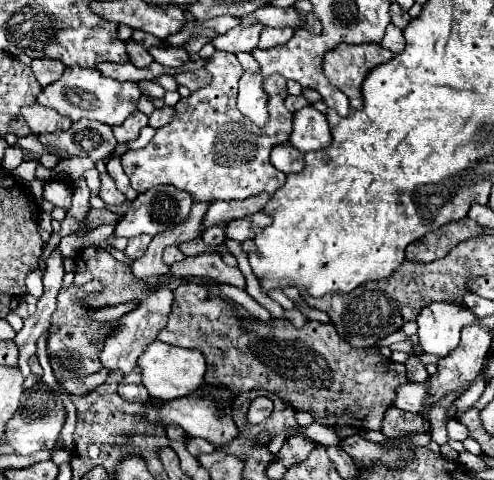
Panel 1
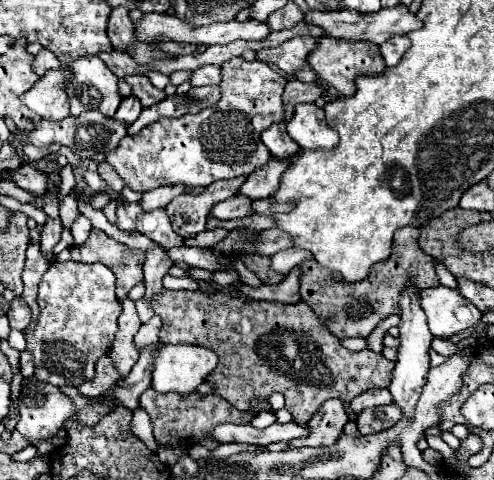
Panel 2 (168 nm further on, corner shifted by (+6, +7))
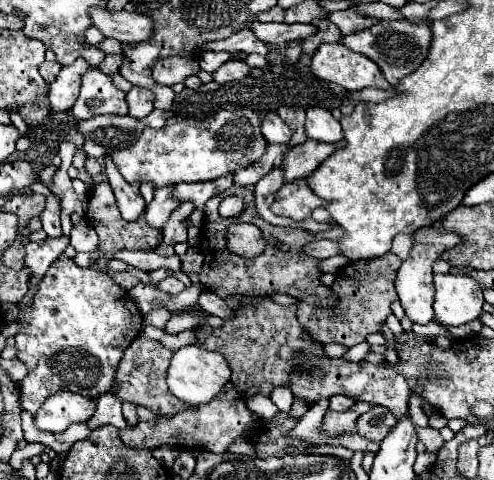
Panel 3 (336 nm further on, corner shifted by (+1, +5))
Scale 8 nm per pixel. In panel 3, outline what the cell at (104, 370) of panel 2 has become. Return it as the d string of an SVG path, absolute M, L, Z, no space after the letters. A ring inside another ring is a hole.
M137 336L131 342L131 346L125 350L125 356L123 356L121 364L119 364L119 370L117 370L117 376L115 376L115 384L113 384L117 396L121 400L145 406L145 408L153 410L161 418L171 418L171 416L175 416L175 414L179 414L183 410L195 408L195 406L175 398L171 394L171 390L167 388L165 379L171 356L173 356L173 352L169 352L163 344L159 344L159 342L155 342L155 340L147 338L147 336Z

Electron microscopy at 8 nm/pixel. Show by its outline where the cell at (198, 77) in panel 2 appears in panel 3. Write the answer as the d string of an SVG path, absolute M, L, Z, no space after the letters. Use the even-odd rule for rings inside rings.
M229 60L225 62L223 66L219 66L215 72L213 72L213 80L219 82L219 84L225 84L225 82L231 82L231 80L239 80L239 78L245 78L249 76L249 66L241 60Z

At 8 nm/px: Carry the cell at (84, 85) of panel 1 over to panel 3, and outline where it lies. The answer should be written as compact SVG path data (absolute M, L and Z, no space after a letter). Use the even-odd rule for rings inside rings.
M89 68L83 74L81 94L71 112L77 120L89 120L97 114L127 114L125 92L115 88L101 70Z

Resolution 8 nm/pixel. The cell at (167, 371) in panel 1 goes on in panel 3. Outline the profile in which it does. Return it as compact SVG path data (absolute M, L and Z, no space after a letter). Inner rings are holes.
M185 346L177 350L171 360L171 366L167 372L167 384L169 384L169 390L179 400L189 404L205 404L223 390L223 386L229 382L229 376L231 376L229 364L219 352L209 352L203 346Z

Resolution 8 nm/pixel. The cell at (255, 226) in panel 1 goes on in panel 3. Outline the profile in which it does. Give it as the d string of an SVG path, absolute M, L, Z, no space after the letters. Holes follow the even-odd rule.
M299 178L297 182L285 182L281 186L281 190L277 192L277 198L275 198L271 210L275 214L289 216L293 220L305 220L319 206L325 206L325 200L321 200L309 188L305 178Z

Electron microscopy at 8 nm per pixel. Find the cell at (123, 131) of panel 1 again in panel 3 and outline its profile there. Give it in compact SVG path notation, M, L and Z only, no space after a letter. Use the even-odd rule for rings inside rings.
M133 86L127 94L127 106L133 118L145 118L153 110L153 92Z

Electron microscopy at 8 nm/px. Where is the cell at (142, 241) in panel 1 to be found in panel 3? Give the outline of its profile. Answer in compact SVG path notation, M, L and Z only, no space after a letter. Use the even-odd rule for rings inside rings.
M109 154L103 156L103 166L105 166L105 176L109 180L109 186L113 188L113 194L117 198L117 206L121 210L121 216L129 222L133 218L139 218L139 214L145 210L145 200L139 194L139 184L125 182L125 178L121 178L121 174Z

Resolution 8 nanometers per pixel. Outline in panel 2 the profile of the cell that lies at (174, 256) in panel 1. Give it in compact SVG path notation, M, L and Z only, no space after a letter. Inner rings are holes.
M160 210L160 212L142 212L138 222L136 222L136 228L142 234L146 234L148 238L152 238L164 250L184 246L184 238L178 236L172 230L172 224L170 224L170 220L168 220L164 210Z

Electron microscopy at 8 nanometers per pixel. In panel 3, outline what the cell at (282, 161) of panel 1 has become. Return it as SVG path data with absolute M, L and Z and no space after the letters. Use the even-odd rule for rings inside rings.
M263 112L259 118L261 118L261 132L269 144L289 142L291 130L275 112Z

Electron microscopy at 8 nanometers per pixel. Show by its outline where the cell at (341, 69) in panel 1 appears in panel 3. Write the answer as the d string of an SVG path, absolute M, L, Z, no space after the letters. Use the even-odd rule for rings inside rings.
M339 42L321 44L311 58L311 72L319 80L335 82L349 92L357 92L367 86L389 90L391 84L385 82L377 64L363 54L357 54Z

